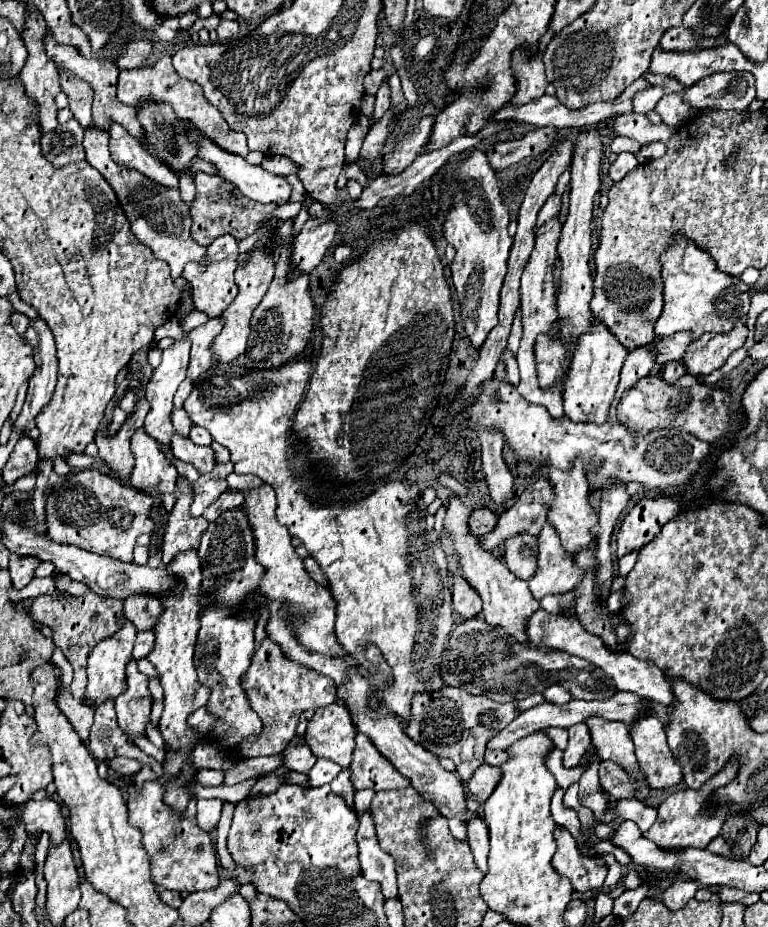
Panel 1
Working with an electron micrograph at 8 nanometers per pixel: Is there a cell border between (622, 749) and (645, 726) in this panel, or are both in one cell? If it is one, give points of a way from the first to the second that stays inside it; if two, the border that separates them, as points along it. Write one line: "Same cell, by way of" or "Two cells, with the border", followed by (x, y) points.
Two cells, with the border (629, 726), (638, 763), (643, 768), (645, 778), (651, 788)

